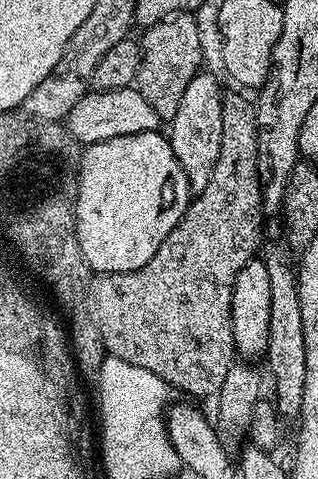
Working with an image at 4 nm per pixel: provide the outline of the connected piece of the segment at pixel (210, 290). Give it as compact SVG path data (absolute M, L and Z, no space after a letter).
M225 93L224 107L222 108L222 148L218 152L218 164L214 164L214 172L210 176L210 184L199 196L193 197L188 203L188 210L182 216L180 223L162 240L162 248L142 264L134 272L122 272L121 274L96 274L92 279L92 309L94 310L94 320L98 320L98 332L102 332L104 349L109 355L118 357L119 360L126 360L129 364L137 365L138 368L146 368L154 373L169 387L180 389L184 394L193 394L196 398L215 399L222 388L222 383L226 380L226 372L230 372L236 345L234 344L234 332L230 324L230 300L234 296L234 280L238 280L238 272L246 268L246 264L252 258L257 257L260 241L264 238L264 221L266 215L262 201L262 187L260 184L260 173L258 164L260 163L260 153L258 152L258 120L256 119L256 102L253 99L243 98L240 94Z

